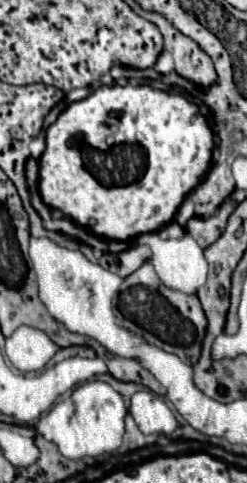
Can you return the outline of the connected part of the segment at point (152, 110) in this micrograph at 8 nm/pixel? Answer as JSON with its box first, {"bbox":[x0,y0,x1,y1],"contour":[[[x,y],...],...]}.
{"bbox":[38,86,214,242],"contour":[[[100,86],[96,88],[88,98],[80,100],[80,102],[72,102],[60,116],[58,120],[46,130],[46,150],[40,156],[38,164],[40,164],[40,178],[38,178],[38,188],[40,188],[40,196],[44,200],[44,204],[48,204],[50,208],[60,210],[66,218],[70,218],[74,224],[78,226],[86,226],[102,238],[108,240],[118,240],[118,242],[126,242],[132,240],[140,234],[148,234],[148,232],[158,232],[162,230],[166,224],[170,224],[174,220],[176,210],[180,208],[180,204],[184,202],[186,194],[202,180],[202,176],[208,172],[210,168],[210,160],[212,160],[212,148],[214,148],[214,134],[210,130],[208,120],[200,114],[198,106],[190,104],[182,94],[166,94],[162,90],[154,90],[150,86]]]}

